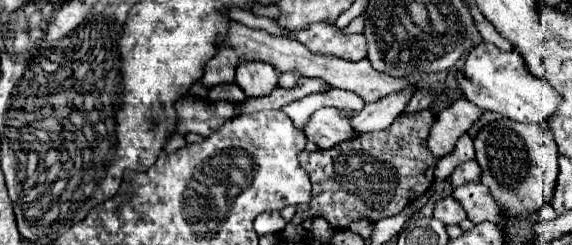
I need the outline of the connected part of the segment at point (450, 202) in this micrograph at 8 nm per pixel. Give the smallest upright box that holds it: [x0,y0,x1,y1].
[433,196,467,224]

